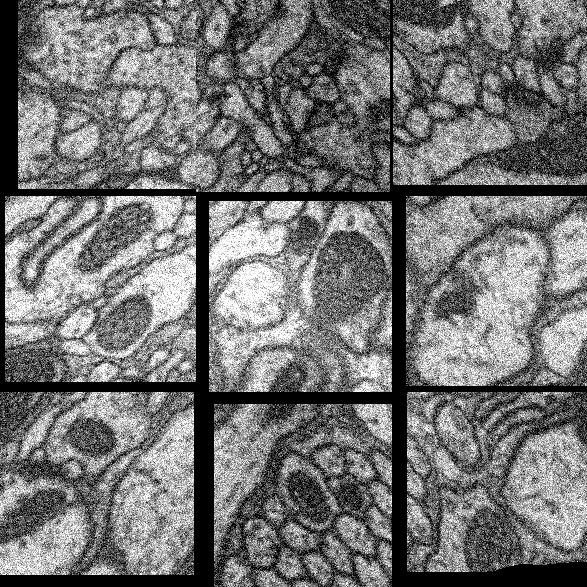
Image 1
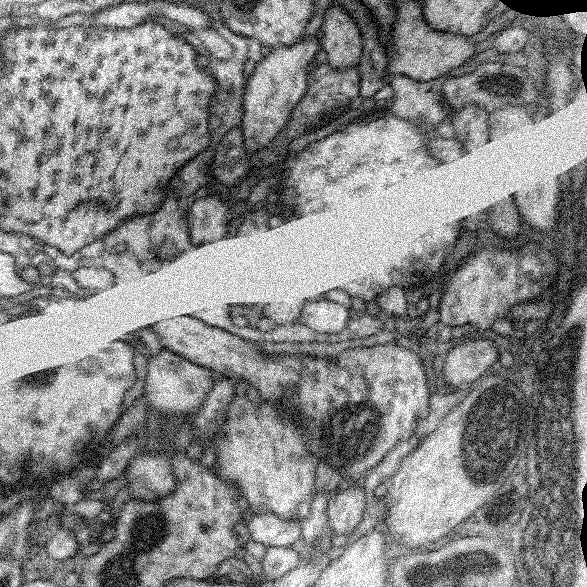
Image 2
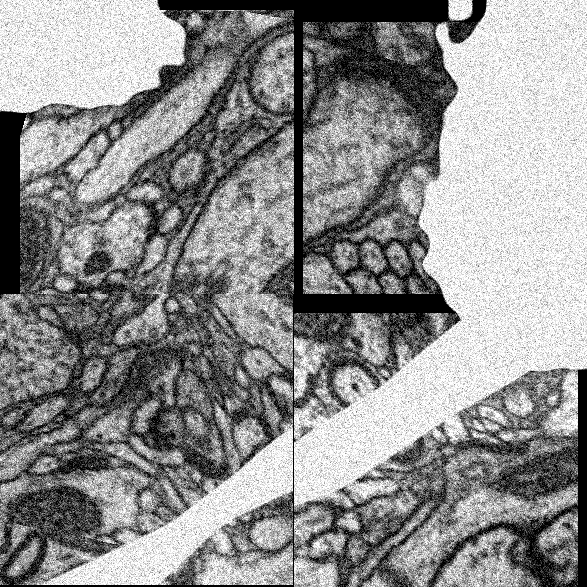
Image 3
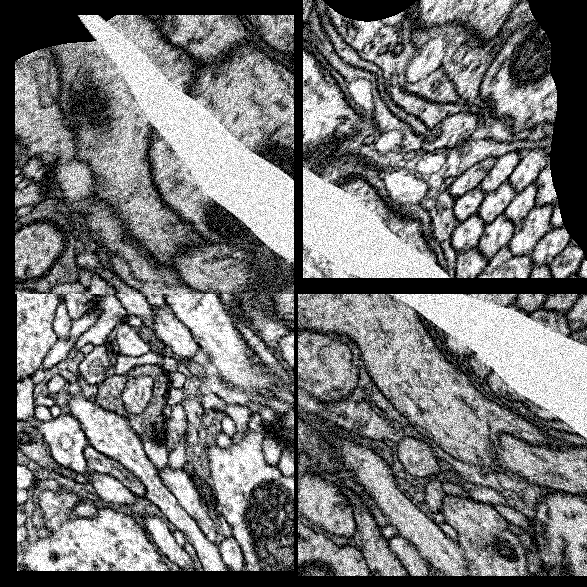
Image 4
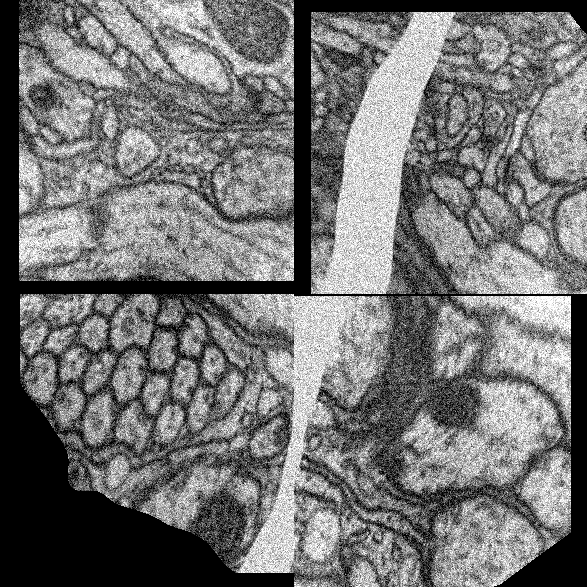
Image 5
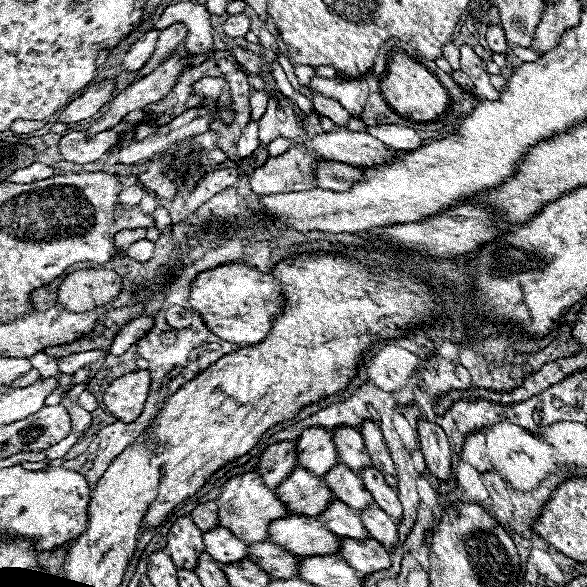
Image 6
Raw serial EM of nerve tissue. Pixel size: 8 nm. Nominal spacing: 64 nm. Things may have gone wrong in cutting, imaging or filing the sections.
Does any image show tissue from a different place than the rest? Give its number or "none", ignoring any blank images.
2

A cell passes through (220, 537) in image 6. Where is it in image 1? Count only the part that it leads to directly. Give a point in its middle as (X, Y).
(293, 534)

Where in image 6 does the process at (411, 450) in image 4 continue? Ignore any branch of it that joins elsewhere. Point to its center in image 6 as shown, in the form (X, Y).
(124, 399)

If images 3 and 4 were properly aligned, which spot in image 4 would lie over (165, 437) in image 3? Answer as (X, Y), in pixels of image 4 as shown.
(157, 422)

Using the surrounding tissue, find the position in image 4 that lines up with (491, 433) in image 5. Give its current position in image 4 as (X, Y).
(245, 103)

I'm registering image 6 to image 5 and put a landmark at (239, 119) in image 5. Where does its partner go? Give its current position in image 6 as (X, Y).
(154, 285)

